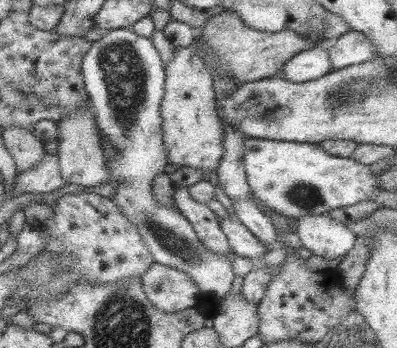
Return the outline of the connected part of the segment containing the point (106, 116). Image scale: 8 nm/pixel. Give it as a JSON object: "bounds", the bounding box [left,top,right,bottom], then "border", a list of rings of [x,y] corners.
{"bounds":[82,28,236,302],"border":[[[118,28],[110,32],[103,32],[103,38],[93,42],[90,50],[82,59],[85,90],[89,97],[88,102],[94,110],[99,135],[106,137],[116,149],[116,156],[106,162],[106,167],[110,169],[108,182],[116,180],[117,184],[122,184],[122,188],[118,188],[112,196],[112,201],[118,205],[120,213],[138,229],[140,237],[144,240],[156,263],[190,275],[190,279],[198,285],[199,294],[214,294],[216,300],[222,302],[230,292],[236,278],[232,268],[233,256],[210,252],[198,239],[194,226],[186,220],[177,205],[164,206],[160,204],[160,200],[156,200],[156,194],[154,194],[154,181],[158,175],[166,174],[164,170],[168,164],[168,152],[163,143],[163,118],[161,116],[161,101],[165,94],[164,68],[165,63],[160,59],[160,53],[152,45],[151,40],[135,34],[132,28]]]}

